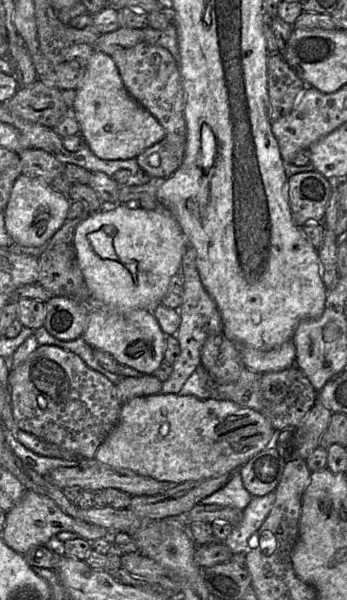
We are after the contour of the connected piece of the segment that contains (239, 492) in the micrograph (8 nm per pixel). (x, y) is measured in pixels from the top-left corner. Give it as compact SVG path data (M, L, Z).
M239 470L233 472L230 480L221 489L203 498L203 505L220 505L244 510L253 496L245 489Z

